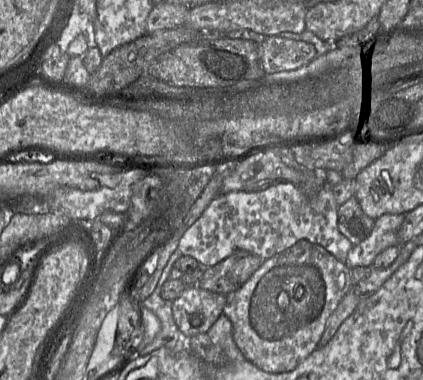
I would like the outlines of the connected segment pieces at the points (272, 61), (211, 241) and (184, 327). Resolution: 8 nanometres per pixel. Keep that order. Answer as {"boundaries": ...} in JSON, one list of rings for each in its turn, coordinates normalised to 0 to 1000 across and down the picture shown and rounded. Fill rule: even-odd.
{"boundaries":[[[[629,95],[610,121],[615,168],[626,195],[700,184],[752,147],[735,116],[662,95]]],[[[655,482],[610,503],[553,503],[511,516],[478,566],[437,608],[421,653],[437,674],[461,679],[475,703],[504,700],[558,661],[586,661],[629,684],[707,632],[759,645],[799,684],[816,689],[832,639],[799,603],[799,545],[773,484],[747,511],[721,511],[690,482]]],[[[442,755],[407,792],[409,837],[442,889],[487,876],[527,824],[534,779],[475,761]]]]}

